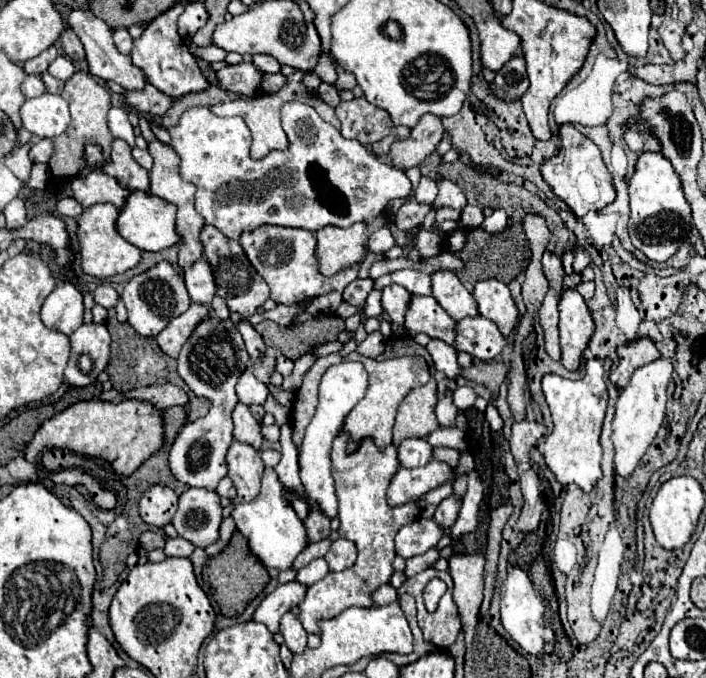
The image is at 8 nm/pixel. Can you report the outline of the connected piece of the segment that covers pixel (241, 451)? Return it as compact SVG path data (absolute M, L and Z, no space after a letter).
M233 440L227 452L227 466L229 466L229 478L237 488L233 504L253 500L259 494L261 476L265 468L261 454L253 446Z

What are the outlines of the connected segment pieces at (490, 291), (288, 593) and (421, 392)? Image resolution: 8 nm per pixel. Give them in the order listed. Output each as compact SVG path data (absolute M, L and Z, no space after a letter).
M483 280L475 284L473 298L479 306L479 314L495 322L503 336L509 336L519 316L509 288L499 280Z
M289 582L283 586L277 586L255 610L253 620L265 624L273 634L279 632L279 620L285 612L289 612L293 606L297 606L301 602L301 598L305 598L305 590L307 586L299 584L299 582Z
M432 377L429 382L411 390L409 396L397 410L393 428L393 446L405 438L425 438L439 428L435 418L437 406L437 383Z

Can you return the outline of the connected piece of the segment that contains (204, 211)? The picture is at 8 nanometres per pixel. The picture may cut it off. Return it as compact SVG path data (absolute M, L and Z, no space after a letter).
M285 102L281 106L283 130L289 138L289 150L273 150L261 160L253 160L249 156L249 128L243 118L223 118L215 116L207 106L195 106L181 114L179 122L169 128L171 148L181 158L181 178L185 182L195 184L195 208L205 218L209 226L221 230L227 238L239 240L243 232L251 232L263 224L319 230L327 224L347 228L355 222L371 222L377 218L389 200L407 198L411 192L411 182L405 172L385 164L375 158L365 146L353 140L345 140L339 130L315 112L313 106L303 102Z

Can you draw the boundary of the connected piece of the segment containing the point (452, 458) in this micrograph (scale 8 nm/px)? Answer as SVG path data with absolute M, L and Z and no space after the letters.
M437 446L437 448L433 450L433 458L435 458L435 460L441 460L441 462L447 462L453 470L455 470L457 464L459 464L459 452L453 450L453 448Z

